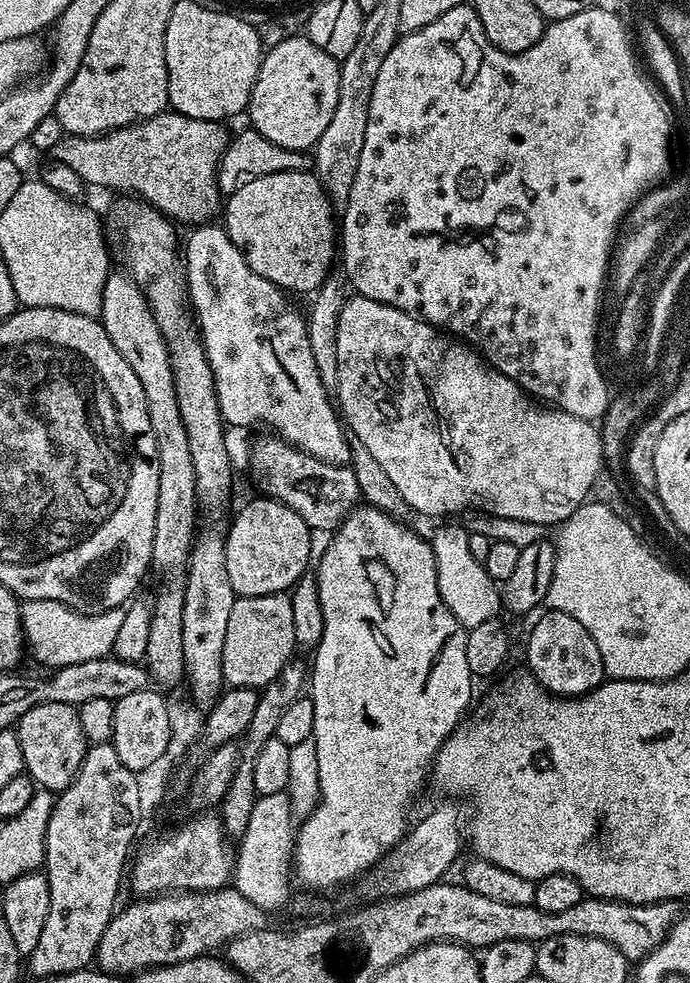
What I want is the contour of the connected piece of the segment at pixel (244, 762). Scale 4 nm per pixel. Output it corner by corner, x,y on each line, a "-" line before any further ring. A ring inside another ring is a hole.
293,658
280,671
278,678
274,678
274,682
270,682
259,693
260,701
258,706
254,706
254,718
250,718
250,726
245,730
240,744
240,761
236,764
233,777
230,778
230,786
218,805
220,825
224,828
225,837
239,838
243,834
243,830
246,829
250,810
253,810
257,800
257,794
254,790
254,758
258,758
258,750
262,750
262,746
266,746
270,737
276,735
278,721
282,718
283,712
289,708
290,702
305,695
306,681
309,676
309,665
303,664
299,658

